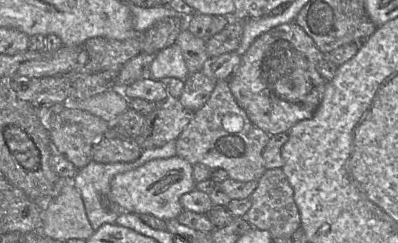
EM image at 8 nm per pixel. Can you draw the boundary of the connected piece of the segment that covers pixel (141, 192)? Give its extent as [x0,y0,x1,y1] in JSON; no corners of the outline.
[111,156,195,220]

